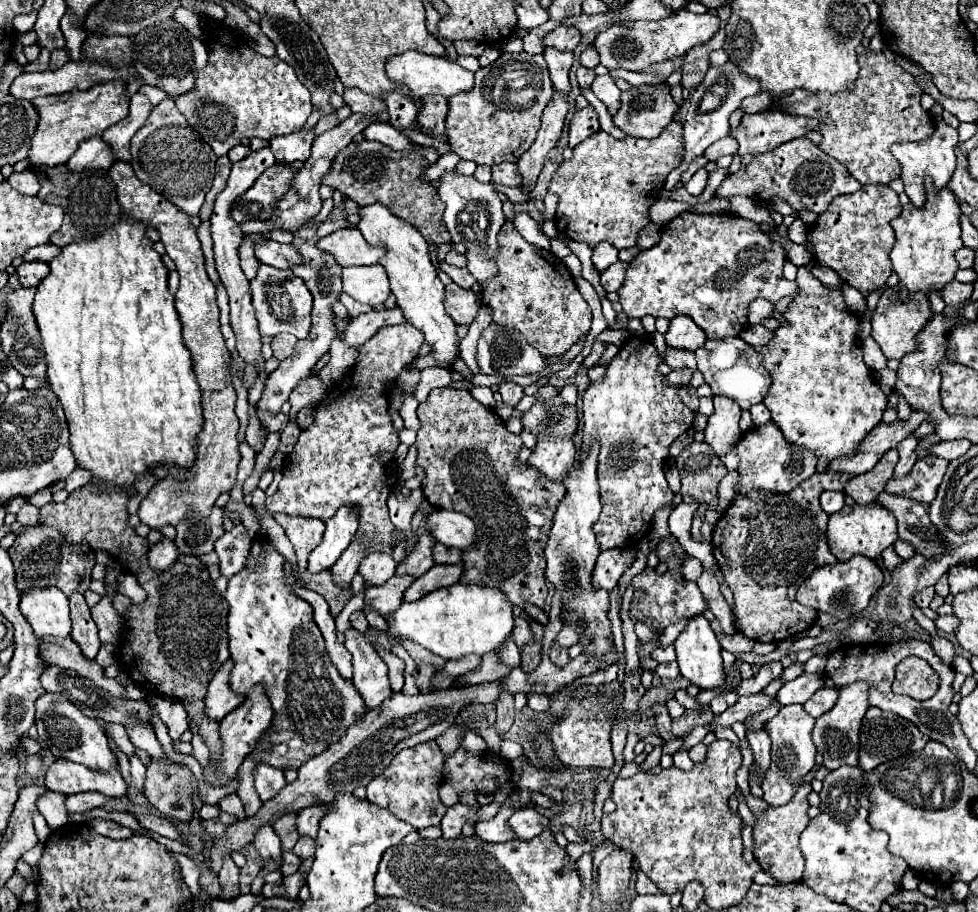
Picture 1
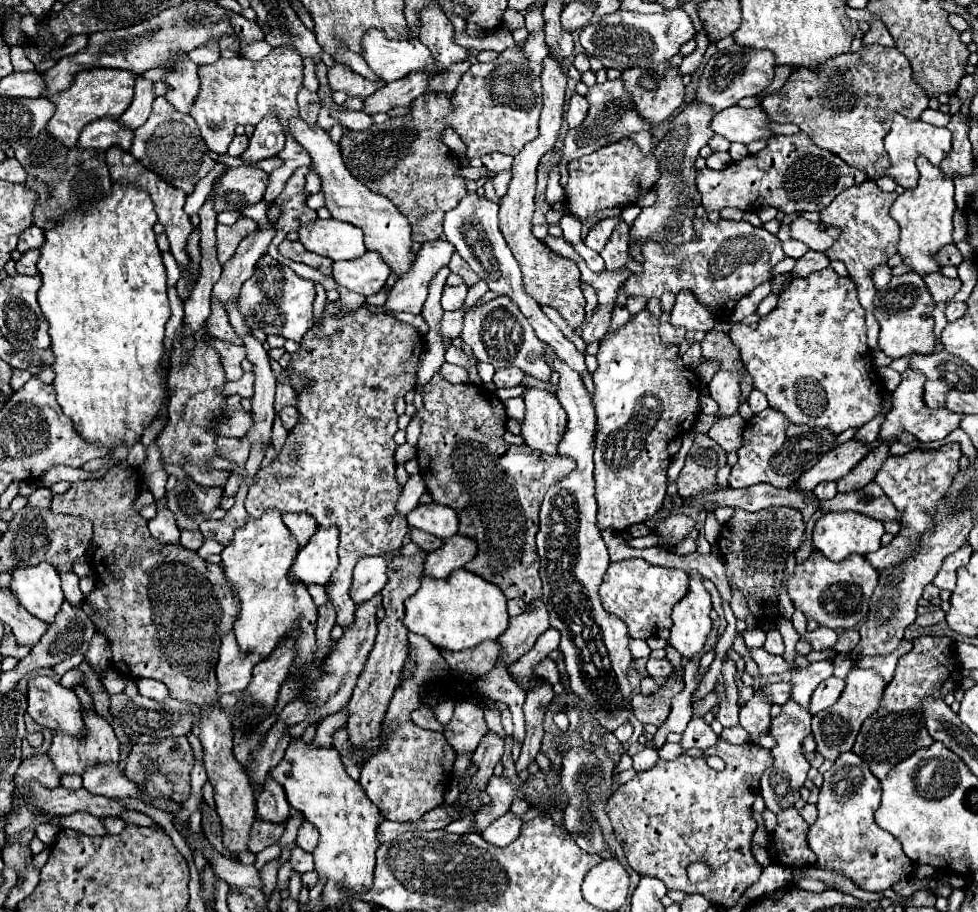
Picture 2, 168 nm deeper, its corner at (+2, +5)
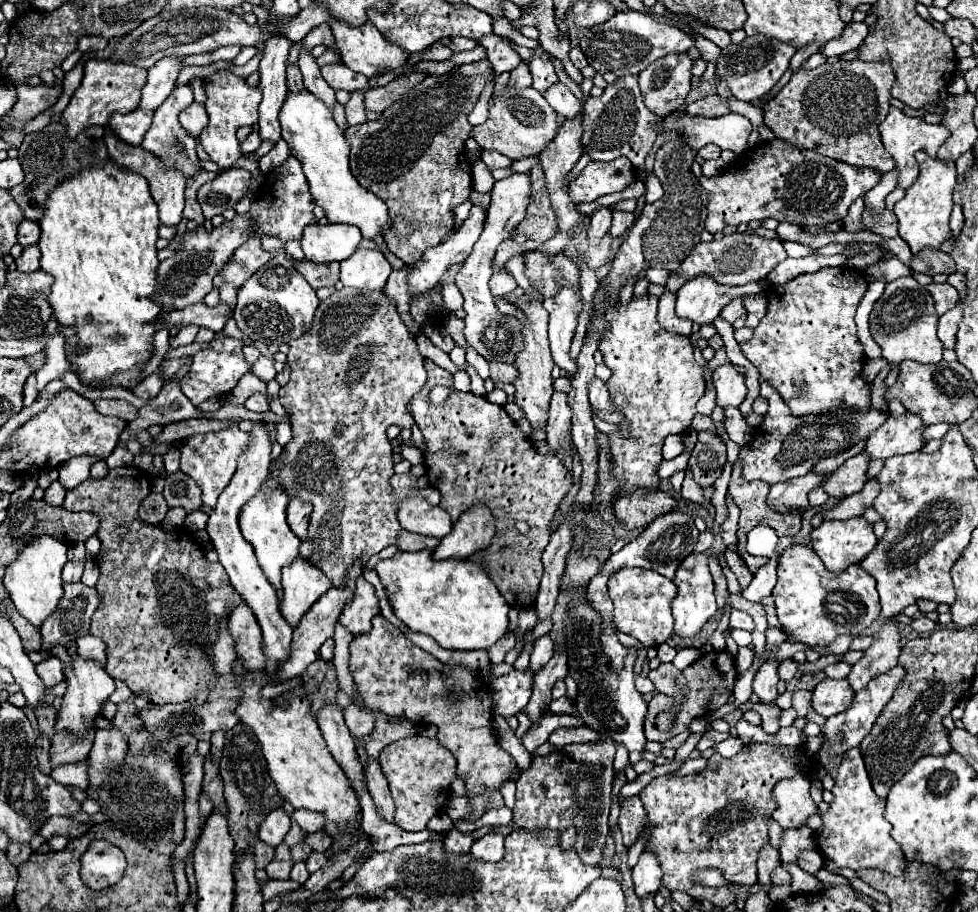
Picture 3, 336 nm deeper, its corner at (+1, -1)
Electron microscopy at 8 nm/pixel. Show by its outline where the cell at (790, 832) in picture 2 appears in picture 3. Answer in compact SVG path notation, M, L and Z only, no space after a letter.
M804 849L798 857L798 867L806 873L816 873L818 869L824 867L824 857L820 855L818 849Z

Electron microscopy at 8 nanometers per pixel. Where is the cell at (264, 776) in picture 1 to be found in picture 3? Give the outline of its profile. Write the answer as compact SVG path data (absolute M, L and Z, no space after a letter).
M278 807L266 815L266 821L262 821L262 825L258 829L258 837L264 843L276 847L282 843L282 839L288 831L290 831L290 817L282 807Z

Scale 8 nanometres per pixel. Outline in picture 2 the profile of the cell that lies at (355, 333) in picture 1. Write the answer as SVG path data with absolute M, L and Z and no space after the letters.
M437 239L421 245L411 269L407 275L399 277L393 285L393 291L385 303L387 311L409 311L421 315L421 307L427 299L429 281L441 267L447 267L455 247L449 241Z

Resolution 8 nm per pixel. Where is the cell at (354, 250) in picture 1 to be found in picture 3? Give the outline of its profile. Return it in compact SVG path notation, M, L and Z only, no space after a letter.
M308 225L304 229L302 237L302 251L306 259L314 263L332 263L332 261L344 261L352 257L352 253L358 249L362 241L362 235L358 229L350 225Z

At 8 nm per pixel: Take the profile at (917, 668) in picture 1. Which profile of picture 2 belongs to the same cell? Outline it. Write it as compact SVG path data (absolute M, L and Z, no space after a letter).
M917 637L913 639L913 649L903 655L897 663L893 681L887 685L879 709L863 723L853 751L865 759L869 769L877 779L885 779L885 775L903 759L913 755L917 749L929 747L933 737L929 735L921 711L923 698L932 696L941 698L959 689L957 677L961 671L961 661L955 653L955 641L949 637Z

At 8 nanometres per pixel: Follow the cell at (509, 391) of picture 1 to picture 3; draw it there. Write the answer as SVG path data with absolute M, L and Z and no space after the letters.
M490 363L490 379L498 383L512 383L518 377L518 369L506 363Z

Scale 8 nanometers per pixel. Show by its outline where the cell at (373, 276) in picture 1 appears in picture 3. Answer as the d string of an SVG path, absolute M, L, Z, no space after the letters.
M362 247L352 257L340 263L342 285L360 291L382 291L390 273L392 267L380 251Z

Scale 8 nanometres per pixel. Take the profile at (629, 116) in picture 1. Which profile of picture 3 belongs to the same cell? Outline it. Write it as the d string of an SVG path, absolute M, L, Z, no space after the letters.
M670 53L662 61L654 61L638 75L644 105L660 117L678 111L690 91L692 59L686 53Z

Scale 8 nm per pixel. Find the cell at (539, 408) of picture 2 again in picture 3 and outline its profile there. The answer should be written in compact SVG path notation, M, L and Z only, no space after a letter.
M522 295L514 301L514 305L518 305L524 313L526 313L526 319L528 319L528 325L524 325L524 351L518 353L518 381L514 381L514 387L516 387L516 393L514 393L514 403L524 411L524 417L530 421L532 429L534 431L540 431L540 429L546 429L548 425L548 409L550 409L550 397L552 397L552 357L550 357L550 347L548 347L548 317L546 317L546 309L542 307L542 303Z

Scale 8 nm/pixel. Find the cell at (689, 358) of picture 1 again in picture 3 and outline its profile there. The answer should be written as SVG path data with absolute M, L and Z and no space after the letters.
M668 289L664 291L664 295L658 301L658 323L664 331L674 333L674 335L684 335L688 337L692 333L692 323L686 319L676 317L674 313L674 303L676 303L676 295L670 293Z

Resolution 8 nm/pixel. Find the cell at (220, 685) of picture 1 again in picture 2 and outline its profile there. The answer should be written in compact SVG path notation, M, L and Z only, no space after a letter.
M227 631L221 637L219 649L219 663L217 663L217 681L219 681L219 695L243 691L251 681L253 667L263 661L257 653L243 653L237 647L233 631Z

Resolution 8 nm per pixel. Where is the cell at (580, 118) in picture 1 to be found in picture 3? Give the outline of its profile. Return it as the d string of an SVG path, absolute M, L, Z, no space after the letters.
M562 83L552 85L552 87L544 93L544 97L546 97L546 101L552 105L552 109L554 109L558 115L566 117L566 119L574 119L574 117L578 117L578 115L582 113L582 103L580 103L580 101L572 95L572 91L570 91L566 85L562 85Z

